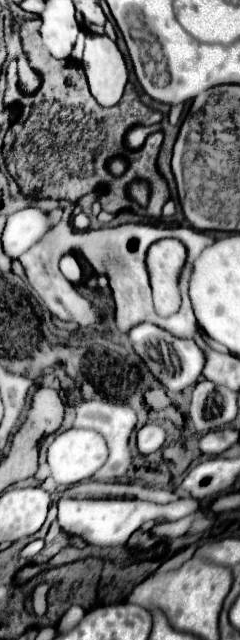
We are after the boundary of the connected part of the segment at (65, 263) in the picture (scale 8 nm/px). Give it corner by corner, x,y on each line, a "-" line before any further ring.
66,253
60,259
60,271
64,273
64,277
72,283
78,283
82,279
82,267
78,263
78,259
74,257
74,253

